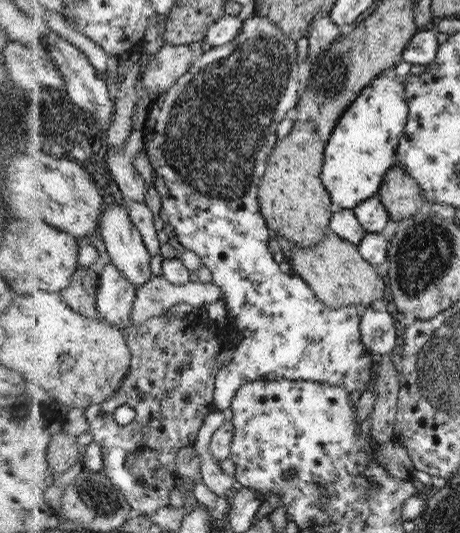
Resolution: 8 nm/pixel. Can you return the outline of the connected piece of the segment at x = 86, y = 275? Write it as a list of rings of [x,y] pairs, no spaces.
[[[81,267],[77,270],[70,288],[61,292],[63,298],[84,316],[98,314],[98,290],[100,290],[101,273],[96,267]]]

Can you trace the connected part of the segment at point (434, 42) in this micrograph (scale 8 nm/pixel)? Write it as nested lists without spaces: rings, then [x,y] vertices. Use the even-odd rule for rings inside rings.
[[[432,26],[421,29],[418,35],[410,40],[402,60],[411,66],[432,63],[440,51],[436,34],[437,31]]]

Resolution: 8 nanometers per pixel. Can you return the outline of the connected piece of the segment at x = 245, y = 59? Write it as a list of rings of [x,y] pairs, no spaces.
[[[257,15],[246,21],[246,26],[240,36],[233,43],[226,44],[225,47],[214,47],[207,53],[196,55],[196,61],[193,68],[186,74],[172,89],[160,93],[159,97],[152,101],[148,119],[144,126],[147,150],[150,153],[154,168],[157,172],[157,190],[162,195],[163,207],[161,216],[164,222],[171,224],[177,233],[174,243],[179,249],[194,251],[201,258],[203,263],[213,273],[213,281],[224,290],[224,300],[227,301],[232,324],[235,330],[238,330],[238,345],[235,348],[235,357],[217,378],[217,391],[215,392],[216,409],[228,410],[233,408],[233,402],[238,391],[249,382],[264,379],[264,376],[275,372],[278,378],[295,381],[318,381],[329,385],[338,385],[344,387],[348,392],[367,389],[371,381],[371,372],[377,357],[371,352],[367,352],[362,344],[361,332],[359,329],[359,320],[361,309],[359,306],[343,306],[342,308],[328,308],[309,287],[307,281],[296,274],[282,274],[278,268],[278,262],[274,260],[274,253],[270,252],[270,238],[272,232],[265,213],[261,207],[259,191],[261,184],[267,173],[269,162],[278,145],[278,122],[284,120],[288,110],[297,106],[298,100],[298,50],[296,42],[290,40],[286,34],[270,18]]]

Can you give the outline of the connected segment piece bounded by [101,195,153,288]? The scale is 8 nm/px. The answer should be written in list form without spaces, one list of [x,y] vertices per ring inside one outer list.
[[[105,196],[105,209],[101,216],[101,235],[107,244],[107,249],[112,255],[112,263],[125,272],[125,275],[139,286],[144,286],[153,279],[152,257],[153,254],[145,243],[141,230],[134,224],[131,211],[125,204],[118,204],[114,196]]]

